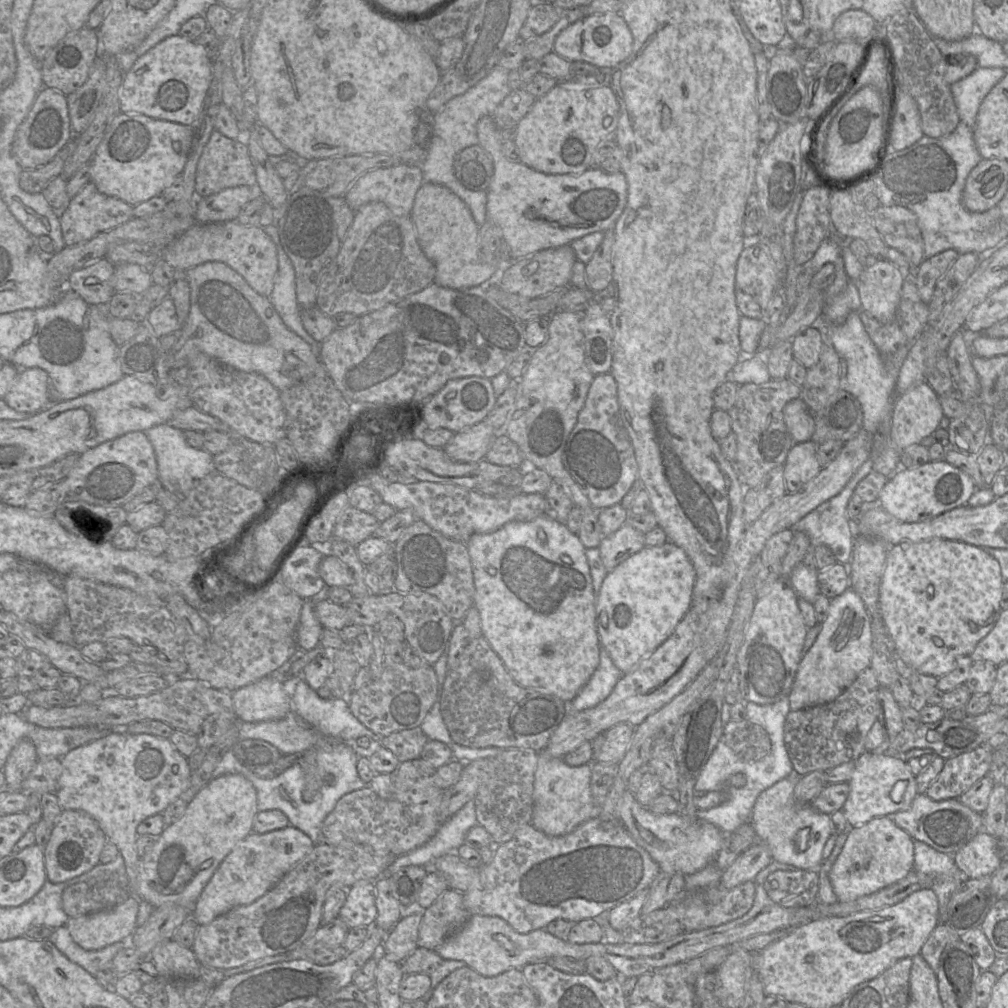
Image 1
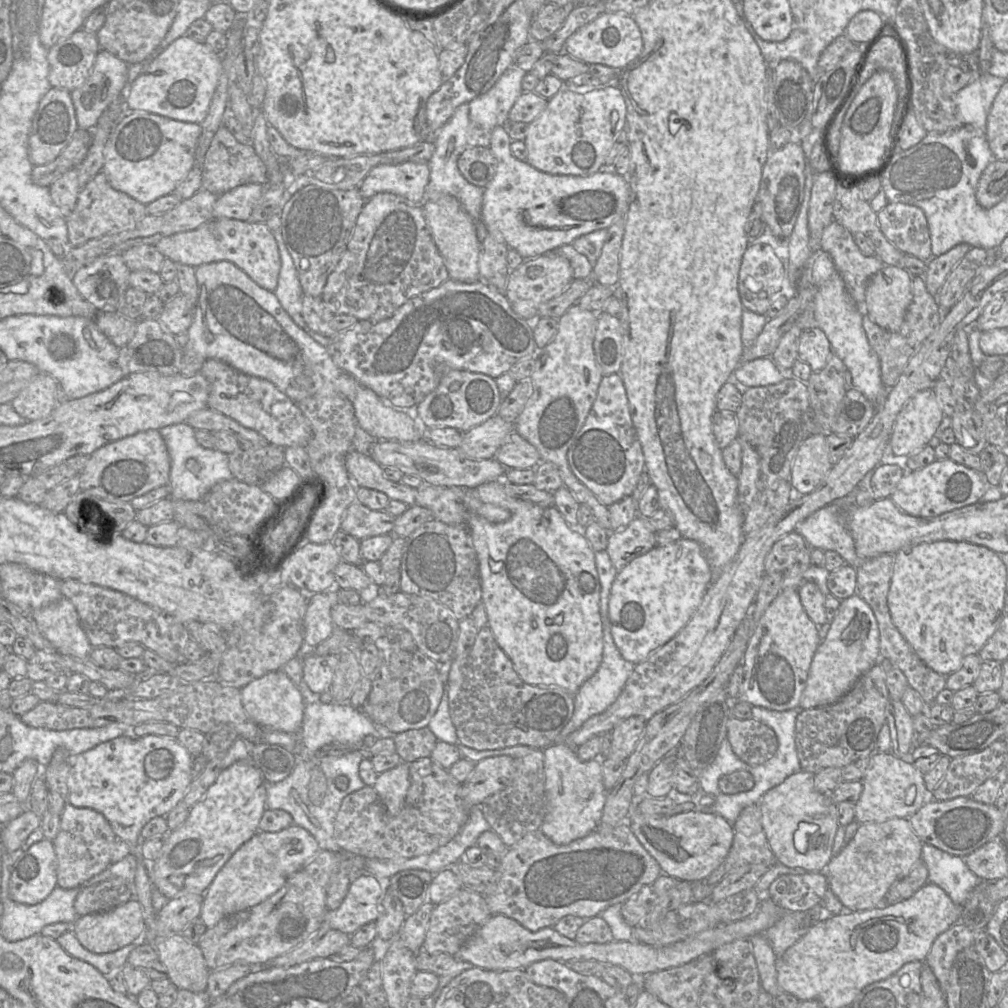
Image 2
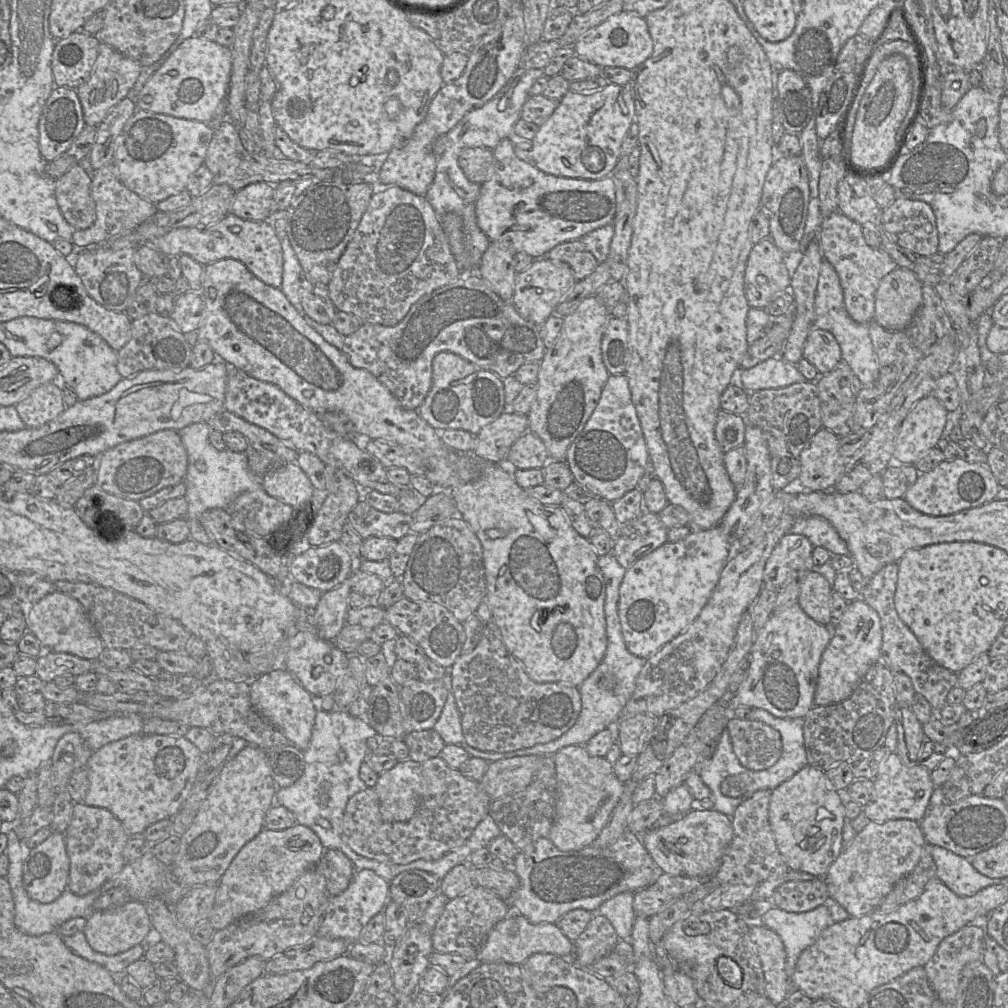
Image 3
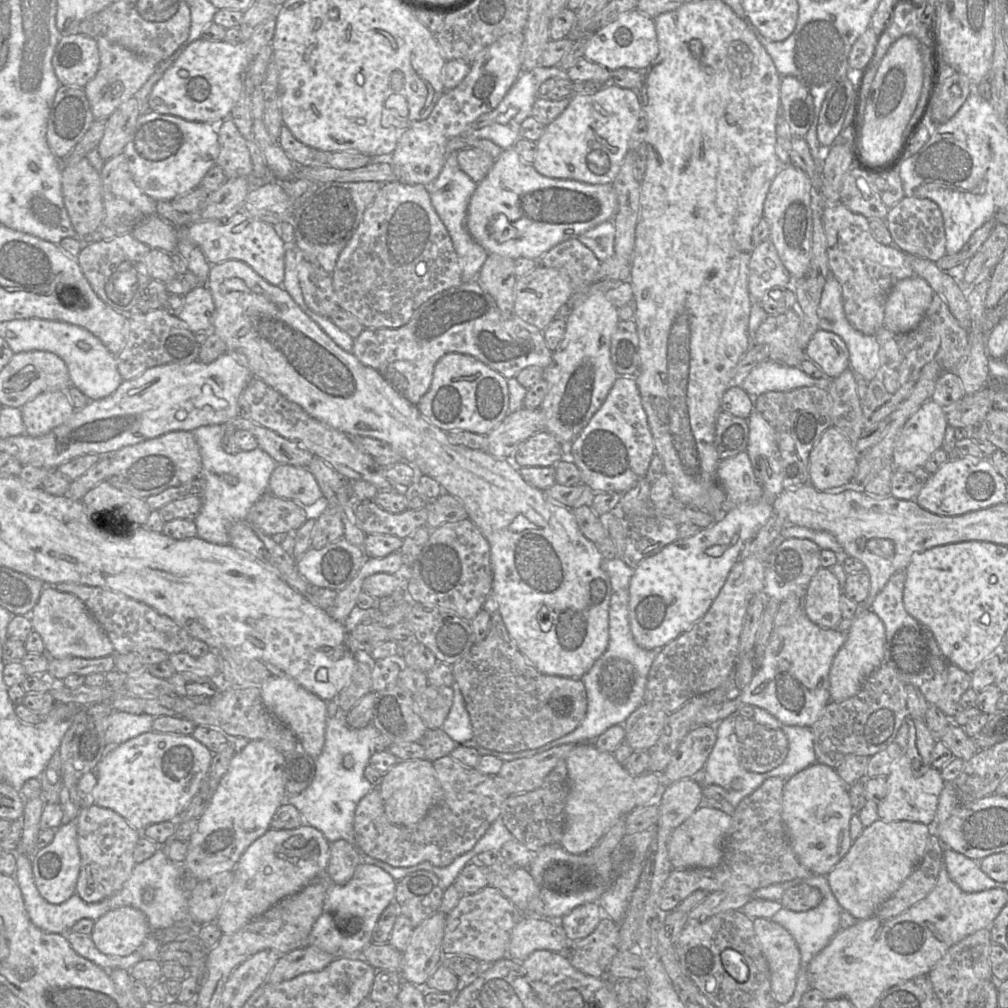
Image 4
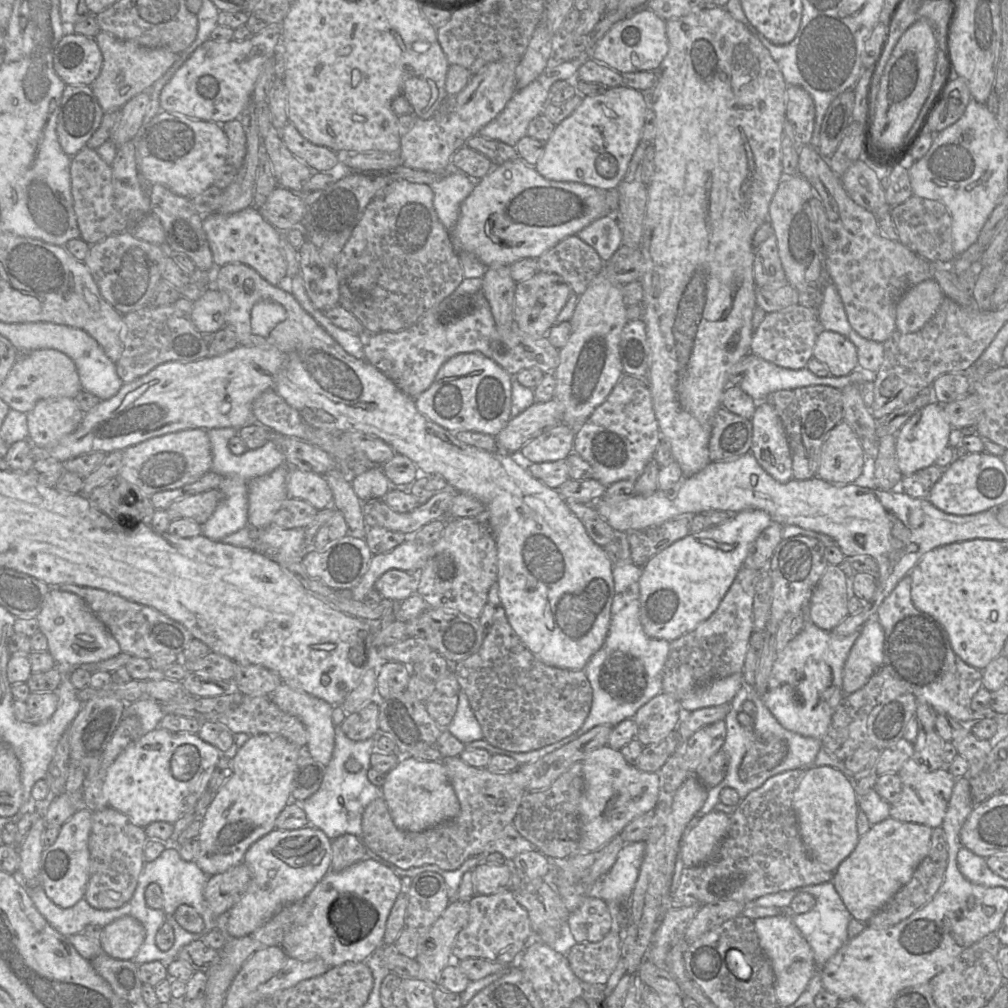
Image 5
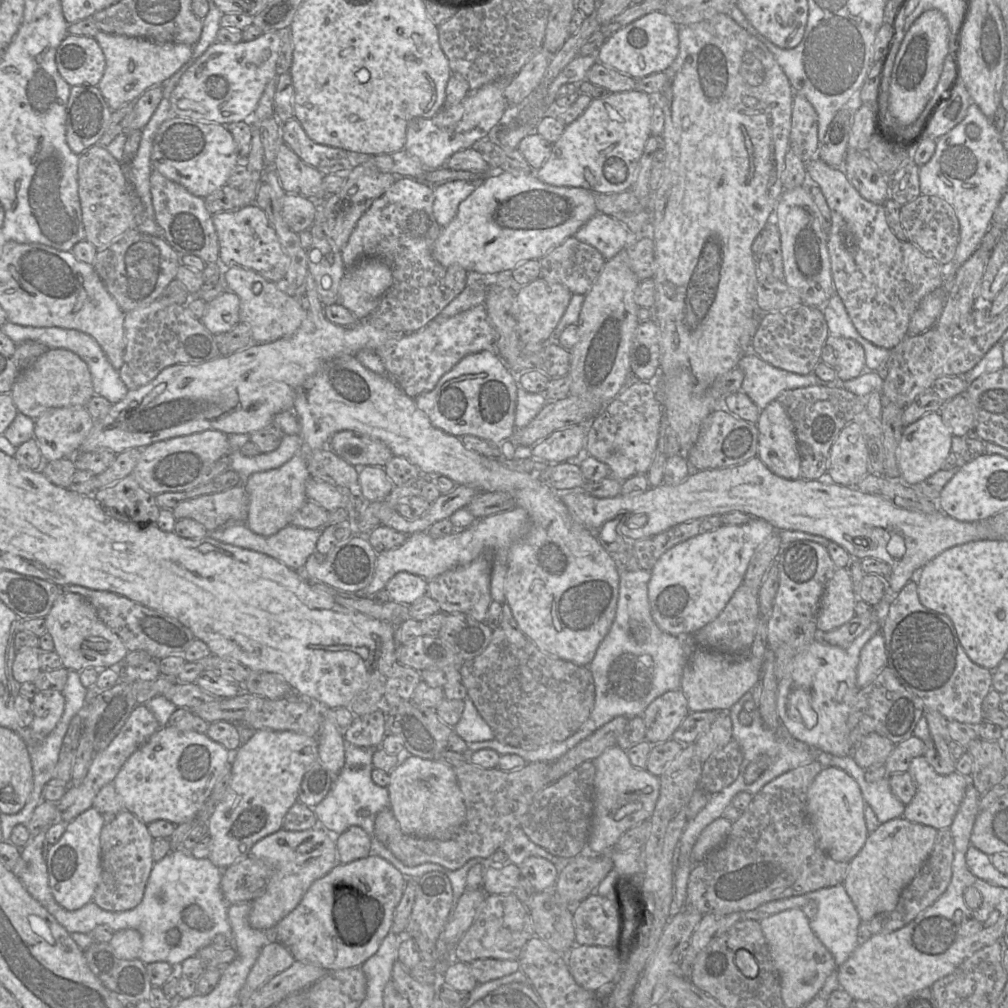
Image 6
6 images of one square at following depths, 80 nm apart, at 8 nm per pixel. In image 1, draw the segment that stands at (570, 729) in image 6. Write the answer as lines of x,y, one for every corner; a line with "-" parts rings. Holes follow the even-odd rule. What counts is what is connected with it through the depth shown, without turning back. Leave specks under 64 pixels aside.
484,636
471,640
458,667
447,673
441,694
440,711
452,740
458,745
478,749
531,749
536,752
547,747
552,734
567,714
566,702
558,697
518,685

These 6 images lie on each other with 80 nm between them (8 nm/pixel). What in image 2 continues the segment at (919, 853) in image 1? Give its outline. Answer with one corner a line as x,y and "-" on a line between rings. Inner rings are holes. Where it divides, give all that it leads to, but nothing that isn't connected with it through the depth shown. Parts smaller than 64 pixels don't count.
923,843
921,860
928,869
928,883
943,889
957,905
963,905
970,893
983,882
965,864
963,858

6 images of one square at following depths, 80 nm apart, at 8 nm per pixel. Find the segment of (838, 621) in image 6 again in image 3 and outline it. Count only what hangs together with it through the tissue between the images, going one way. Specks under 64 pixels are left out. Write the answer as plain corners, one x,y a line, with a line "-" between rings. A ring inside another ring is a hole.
810,571
801,584
798,603
810,618
826,626
833,620
831,615
833,592
832,585
822,574

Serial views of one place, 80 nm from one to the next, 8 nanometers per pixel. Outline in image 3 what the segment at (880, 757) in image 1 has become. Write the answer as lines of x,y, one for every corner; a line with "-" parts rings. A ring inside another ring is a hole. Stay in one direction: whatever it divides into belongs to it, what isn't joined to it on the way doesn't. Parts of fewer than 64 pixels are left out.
889,753
881,762
877,776
873,779
872,800
863,806
862,812
870,821
884,823
892,819
921,821
930,808
935,786
928,769
921,765
909,766
895,753

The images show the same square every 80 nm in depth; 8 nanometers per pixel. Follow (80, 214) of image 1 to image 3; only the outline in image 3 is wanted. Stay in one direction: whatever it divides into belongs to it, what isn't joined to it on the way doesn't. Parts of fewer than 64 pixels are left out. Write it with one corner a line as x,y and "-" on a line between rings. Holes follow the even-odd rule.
113,163
106,164
92,173
91,195
95,202
96,220
87,229
73,231
71,241
77,248
127,233
158,211
154,203
143,199
120,181
117,168

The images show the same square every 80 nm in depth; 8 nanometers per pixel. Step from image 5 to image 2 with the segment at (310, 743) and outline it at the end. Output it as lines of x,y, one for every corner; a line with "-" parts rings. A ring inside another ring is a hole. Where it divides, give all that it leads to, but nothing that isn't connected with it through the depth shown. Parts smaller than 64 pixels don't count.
282,669
269,672
241,688
241,700
248,716
263,729
299,733
305,702
296,685

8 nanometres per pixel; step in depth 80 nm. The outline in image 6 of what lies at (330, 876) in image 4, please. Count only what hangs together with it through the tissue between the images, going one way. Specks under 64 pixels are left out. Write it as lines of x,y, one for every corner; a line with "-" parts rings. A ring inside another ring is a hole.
351,826
336,839
338,862
345,864
369,856
371,840
359,826

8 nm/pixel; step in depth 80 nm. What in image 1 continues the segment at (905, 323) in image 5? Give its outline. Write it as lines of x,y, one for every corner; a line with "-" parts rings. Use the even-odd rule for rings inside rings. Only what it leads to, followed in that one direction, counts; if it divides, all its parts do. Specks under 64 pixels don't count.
879,258
865,267
856,286
863,311
879,322
891,322
901,299
903,272
891,262

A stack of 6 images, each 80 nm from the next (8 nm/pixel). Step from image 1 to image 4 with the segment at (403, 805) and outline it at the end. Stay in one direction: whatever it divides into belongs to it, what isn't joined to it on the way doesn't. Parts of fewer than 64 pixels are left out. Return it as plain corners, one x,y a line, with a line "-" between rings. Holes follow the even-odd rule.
449,755
432,764
443,790
443,797
419,822
409,826
390,823
378,788
371,790
358,802
353,828
355,845
359,851
393,867
409,867
421,862
446,867
457,857
470,851
500,817
502,805
508,797
496,785
496,775
482,774

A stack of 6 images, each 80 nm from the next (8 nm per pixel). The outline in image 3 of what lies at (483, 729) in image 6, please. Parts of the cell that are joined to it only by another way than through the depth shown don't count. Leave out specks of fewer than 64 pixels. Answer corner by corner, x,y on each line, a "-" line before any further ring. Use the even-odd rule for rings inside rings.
451,668
446,669
447,671
441,681
448,691
447,700
433,730
441,736
446,744
460,745
465,742
461,726
461,715
452,691

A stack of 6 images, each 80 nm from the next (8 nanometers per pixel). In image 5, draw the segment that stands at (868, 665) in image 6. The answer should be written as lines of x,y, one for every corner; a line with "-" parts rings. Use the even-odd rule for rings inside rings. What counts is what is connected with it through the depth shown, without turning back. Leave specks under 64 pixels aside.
870,619
860,634
845,662
842,689
845,695
862,688
871,676
884,665
885,633
876,619

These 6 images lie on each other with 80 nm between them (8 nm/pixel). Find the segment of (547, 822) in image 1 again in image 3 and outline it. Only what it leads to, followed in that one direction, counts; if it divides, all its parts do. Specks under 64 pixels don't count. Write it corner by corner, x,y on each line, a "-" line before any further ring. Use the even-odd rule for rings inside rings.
571,745
553,755
558,798
548,839
562,851
581,850
594,843
606,825
623,792
623,783
615,776
613,764
605,757
588,754
584,745

